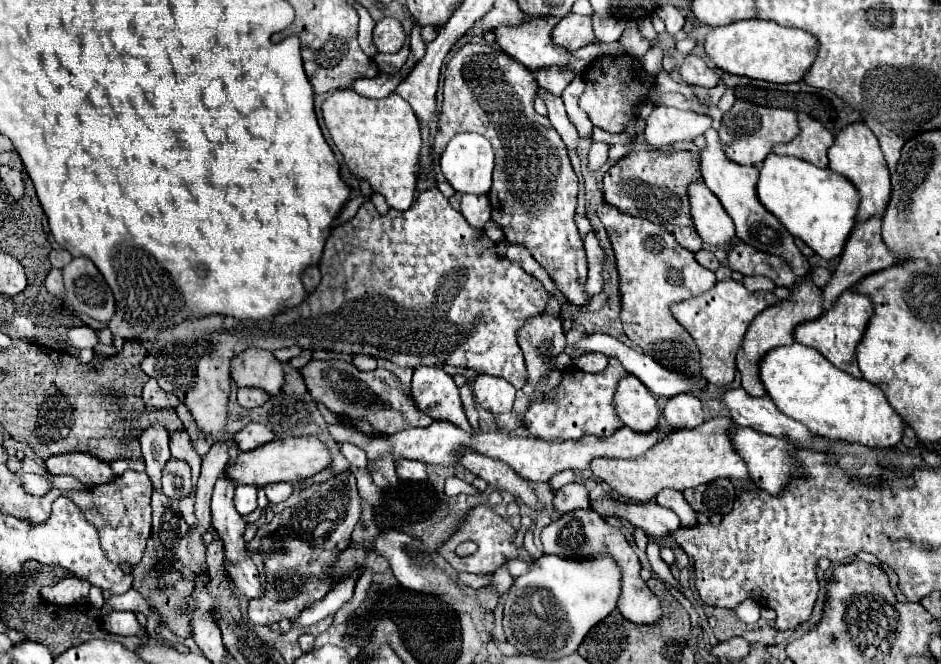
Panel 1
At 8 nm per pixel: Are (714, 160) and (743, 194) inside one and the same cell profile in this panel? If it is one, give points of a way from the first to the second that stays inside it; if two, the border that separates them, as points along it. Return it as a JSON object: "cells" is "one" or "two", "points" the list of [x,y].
{"cells":"one","points":[[720,178]]}

